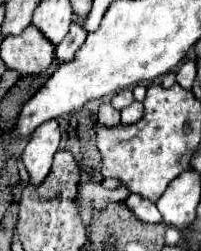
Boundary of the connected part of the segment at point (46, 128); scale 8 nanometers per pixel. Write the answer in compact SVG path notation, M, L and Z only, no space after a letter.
M55 119L43 123L31 135L31 141L27 143L21 157L27 165L27 169L35 171L35 183L41 185L45 181L45 177L51 169L53 155L59 149L59 141L61 141L61 131L59 131L59 125Z

